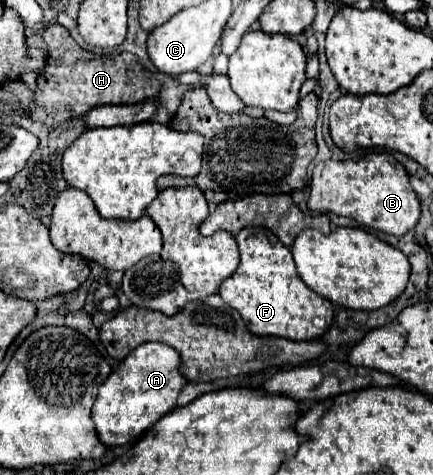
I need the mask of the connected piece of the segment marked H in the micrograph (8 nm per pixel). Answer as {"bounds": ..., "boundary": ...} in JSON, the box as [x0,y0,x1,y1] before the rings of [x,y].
{"bounds":[28,25,160,125],"boundary":[[[50,25],[44,31],[48,49],[46,71],[38,77],[34,99],[28,107],[32,121],[46,125],[64,123],[68,119],[84,117],[84,113],[98,105],[136,105],[146,99],[156,99],[160,81],[156,81],[132,53],[102,57],[82,49],[62,25]]]}

